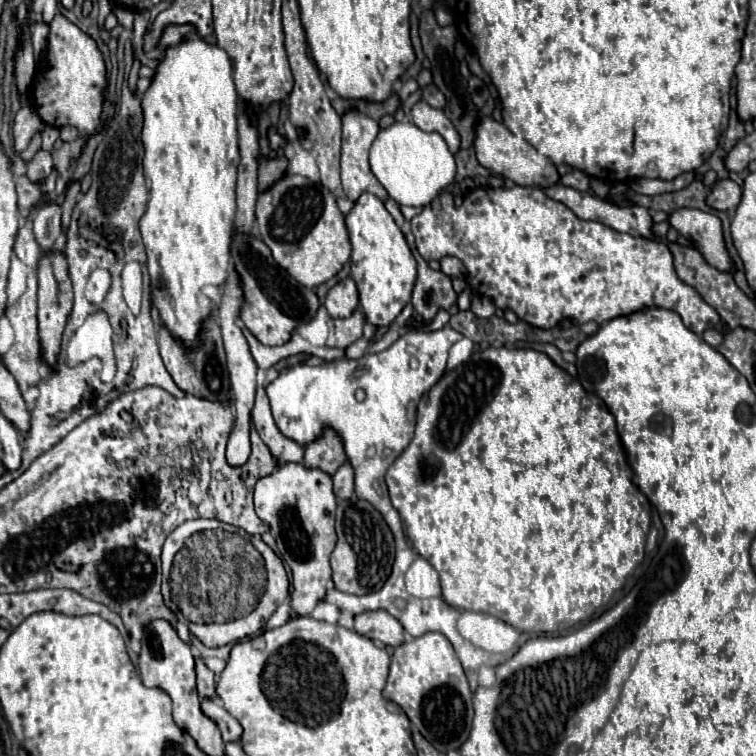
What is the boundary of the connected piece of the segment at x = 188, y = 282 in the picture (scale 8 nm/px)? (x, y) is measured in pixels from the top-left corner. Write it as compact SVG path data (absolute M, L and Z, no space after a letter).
M169 26L159 48L163 50L163 62L157 66L157 74L149 90L143 94L143 168L149 180L151 198L143 218L139 220L139 230L147 250L151 302L171 336L181 340L185 350L191 350L197 344L197 334L201 332L205 320L209 320L215 310L215 302L203 296L201 288L207 284L221 286L229 274L231 236L237 210L237 166L241 160L237 146L239 100L233 82L231 58L219 46L211 46L201 40L193 26Z

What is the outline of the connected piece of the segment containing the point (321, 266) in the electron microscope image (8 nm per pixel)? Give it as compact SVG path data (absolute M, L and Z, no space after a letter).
M285 174L261 192L255 214L259 236L271 248L277 264L305 288L317 288L331 280L351 256L345 216L339 212L335 196L323 184L315 184L305 176Z

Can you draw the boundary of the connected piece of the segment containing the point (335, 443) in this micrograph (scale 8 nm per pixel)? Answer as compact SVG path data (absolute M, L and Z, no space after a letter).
M325 430L325 434L319 440L307 444L303 464L307 468L319 468L321 472L333 476L345 460L347 458L343 452L341 438L333 430Z

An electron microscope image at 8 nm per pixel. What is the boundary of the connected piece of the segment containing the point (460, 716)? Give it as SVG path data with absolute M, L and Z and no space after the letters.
M427 632L419 638L409 638L405 644L395 648L383 696L397 702L411 724L439 752L461 748L471 732L471 690L451 642L439 632Z

